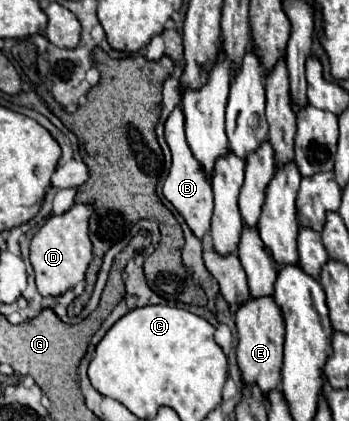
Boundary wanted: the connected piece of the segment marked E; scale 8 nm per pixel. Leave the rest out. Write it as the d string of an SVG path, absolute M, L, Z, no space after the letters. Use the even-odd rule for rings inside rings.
M273 296L249 298L235 312L235 324L239 330L237 344L237 364L243 374L243 382L255 382L263 394L281 386L281 360L283 360L283 338L285 338L285 322L281 308L275 304Z

